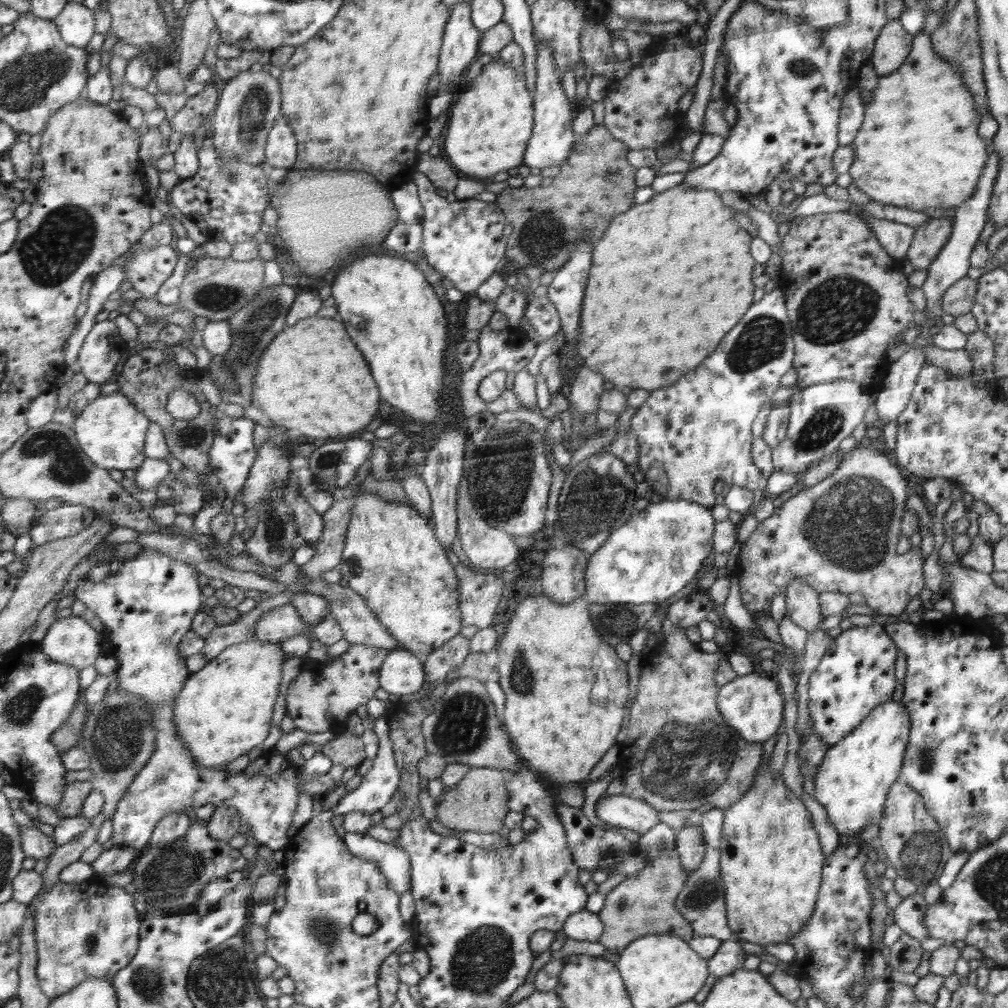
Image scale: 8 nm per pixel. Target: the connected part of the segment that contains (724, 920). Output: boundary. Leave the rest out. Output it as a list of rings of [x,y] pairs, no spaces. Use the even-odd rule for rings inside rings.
[[[717,848],[705,849],[704,862],[698,870],[689,873],[685,882],[686,890],[682,890],[682,914],[690,918],[693,935],[697,937],[715,937],[721,942],[733,938],[733,930],[728,924],[728,908],[725,907],[725,884],[721,880],[721,851]]]

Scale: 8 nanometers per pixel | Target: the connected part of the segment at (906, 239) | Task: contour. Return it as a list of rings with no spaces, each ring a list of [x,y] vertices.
[[[856,205],[849,208],[848,212],[856,213],[866,219],[874,234],[877,235],[878,242],[885,247],[889,255],[892,258],[904,260],[904,256],[906,256],[914,237],[915,227],[878,219],[865,210],[857,208]]]

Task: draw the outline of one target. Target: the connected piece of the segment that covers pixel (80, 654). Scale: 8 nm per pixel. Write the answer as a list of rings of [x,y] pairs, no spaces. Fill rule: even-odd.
[[[70,616],[58,619],[48,630],[46,637],[42,640],[42,651],[44,651],[52,660],[62,662],[69,666],[76,666],[80,671],[95,666],[96,660],[102,650],[102,632],[96,630],[88,620],[82,616]]]

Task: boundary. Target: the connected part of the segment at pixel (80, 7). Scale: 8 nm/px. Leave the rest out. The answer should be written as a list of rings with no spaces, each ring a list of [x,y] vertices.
[[[71,2],[54,22],[60,27],[65,42],[85,48],[96,36],[96,14],[82,2]]]

